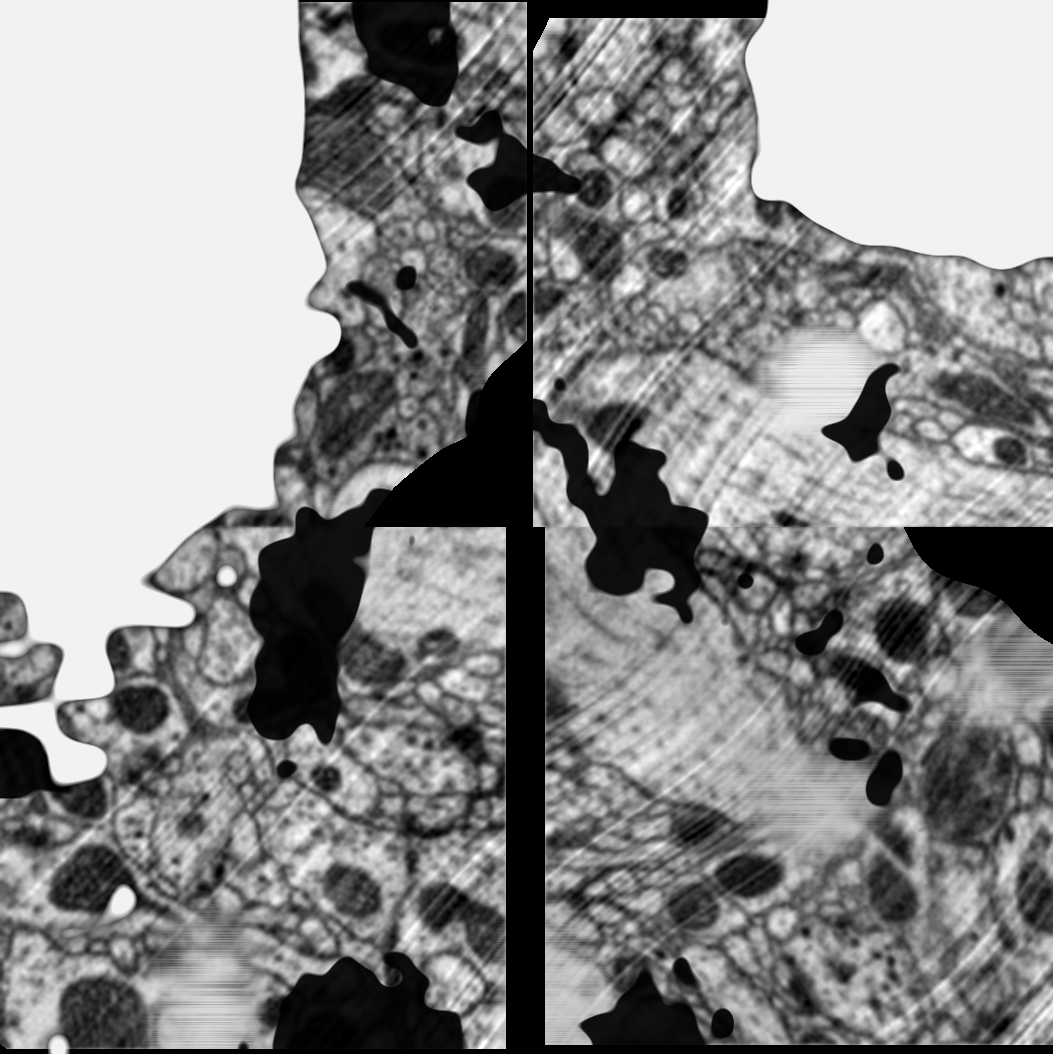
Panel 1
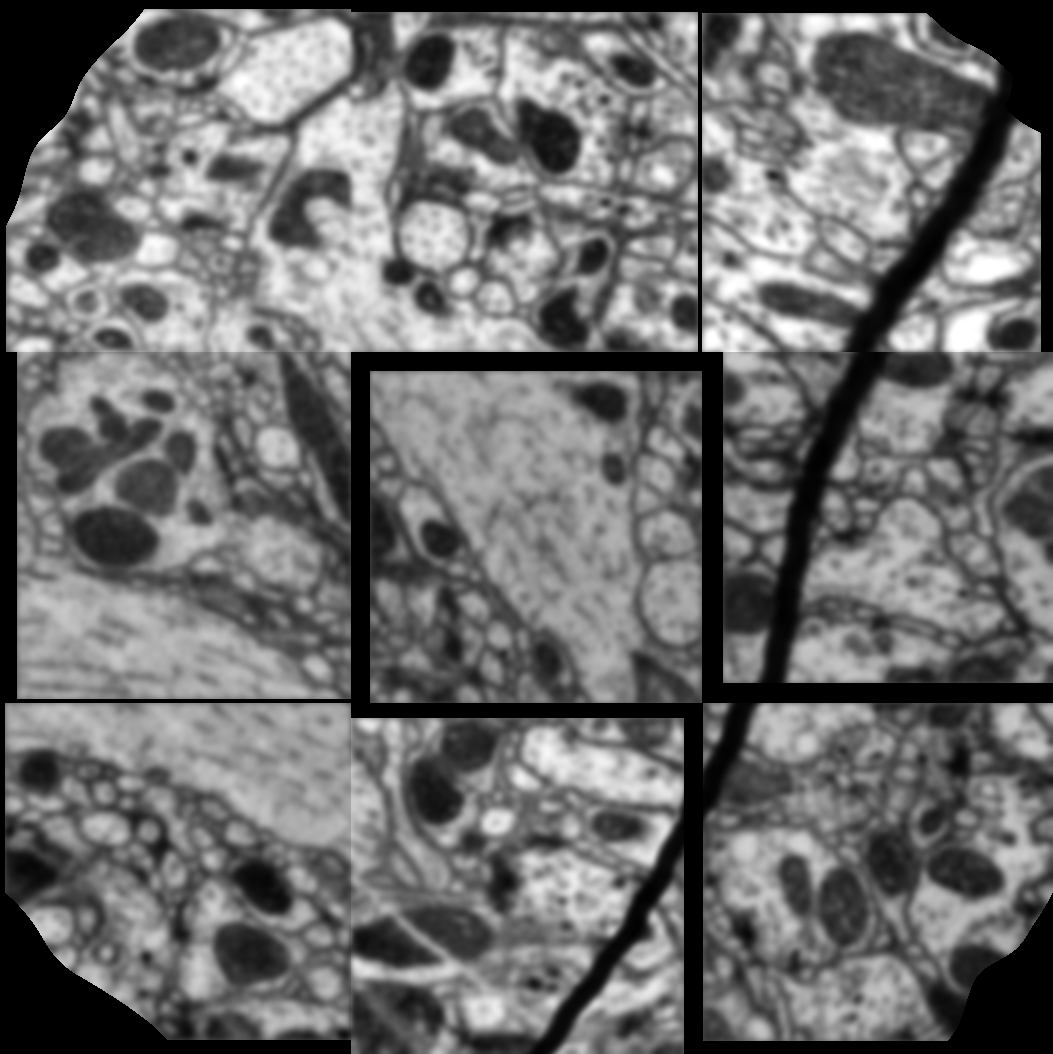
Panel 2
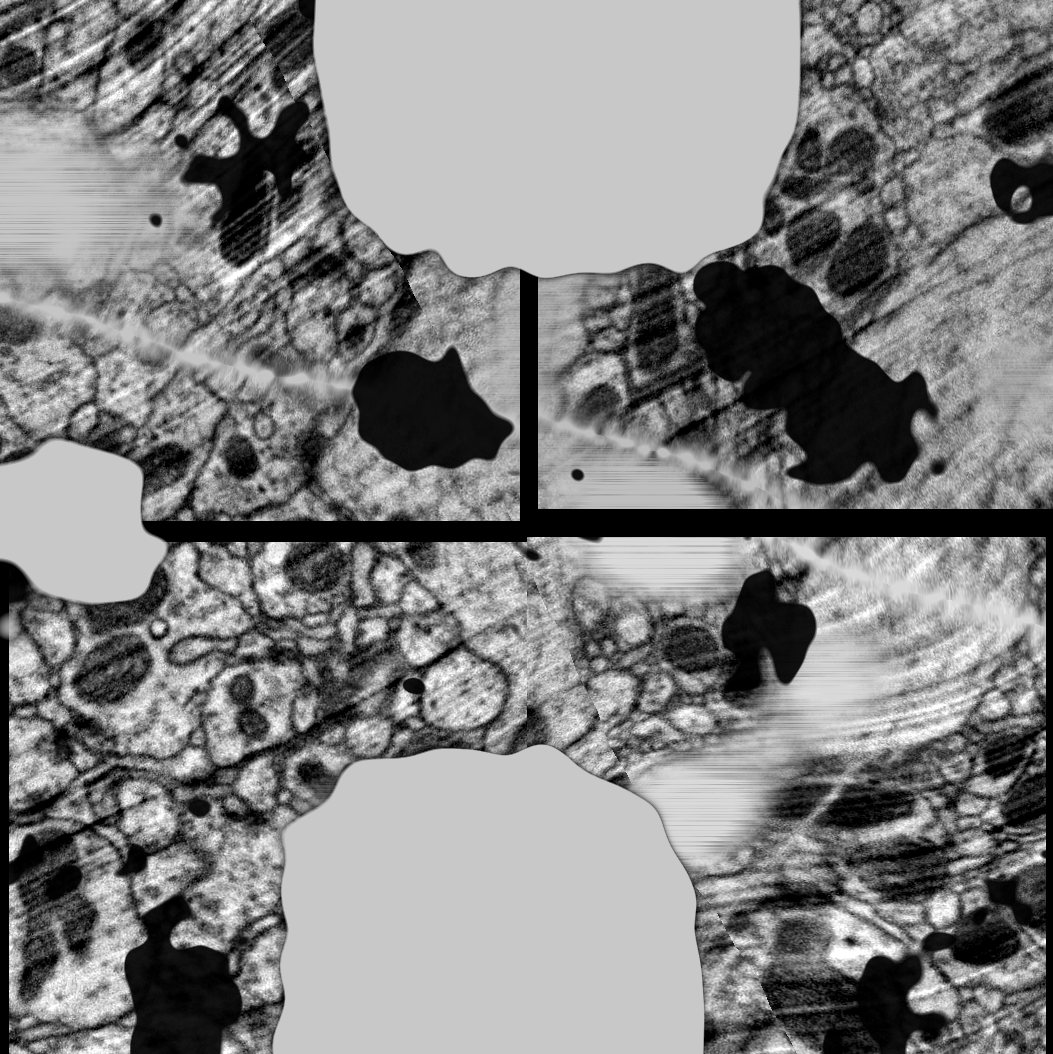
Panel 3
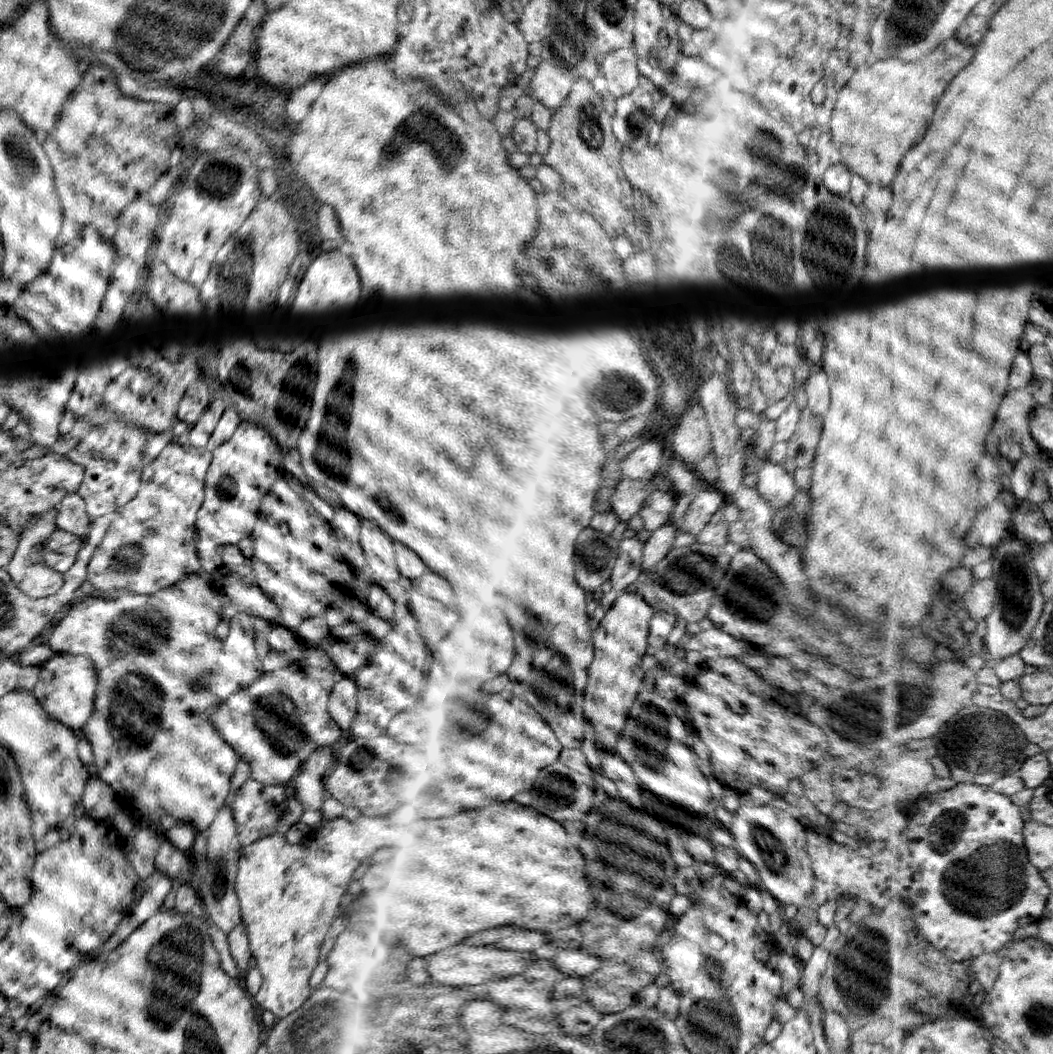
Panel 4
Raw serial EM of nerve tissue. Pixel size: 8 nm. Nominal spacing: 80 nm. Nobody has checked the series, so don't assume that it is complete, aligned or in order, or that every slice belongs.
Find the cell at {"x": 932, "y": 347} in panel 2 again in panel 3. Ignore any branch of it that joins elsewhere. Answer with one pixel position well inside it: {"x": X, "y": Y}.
{"x": 55, "y": 636}

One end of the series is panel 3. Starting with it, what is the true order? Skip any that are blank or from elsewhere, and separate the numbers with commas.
3, 2, 4, 1

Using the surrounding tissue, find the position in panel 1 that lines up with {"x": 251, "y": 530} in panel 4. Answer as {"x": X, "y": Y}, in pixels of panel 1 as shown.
{"x": 378, "y": 777}

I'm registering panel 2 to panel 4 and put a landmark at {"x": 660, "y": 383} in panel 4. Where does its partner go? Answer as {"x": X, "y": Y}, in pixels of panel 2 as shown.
{"x": 412, "y": 553}

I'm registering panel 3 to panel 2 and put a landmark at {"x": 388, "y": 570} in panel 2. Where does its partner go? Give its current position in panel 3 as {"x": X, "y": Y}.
{"x": 667, "y": 394}

